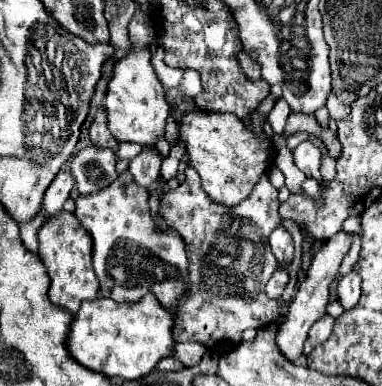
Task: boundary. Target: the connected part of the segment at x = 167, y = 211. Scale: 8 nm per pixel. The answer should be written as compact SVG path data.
M192 166L186 168L186 180L178 188L164 192L160 214L186 242L190 260L190 292L176 306L176 342L196 340L214 350L220 342L238 344L246 328L258 330L278 320L280 306L288 304L294 296L302 264L301 247L298 247L297 256L286 266L290 282L284 300L268 300L264 286L280 268L268 244L272 230L282 224L278 206L278 190L270 184L266 174L254 186L252 194L232 208L220 206L208 198Z

